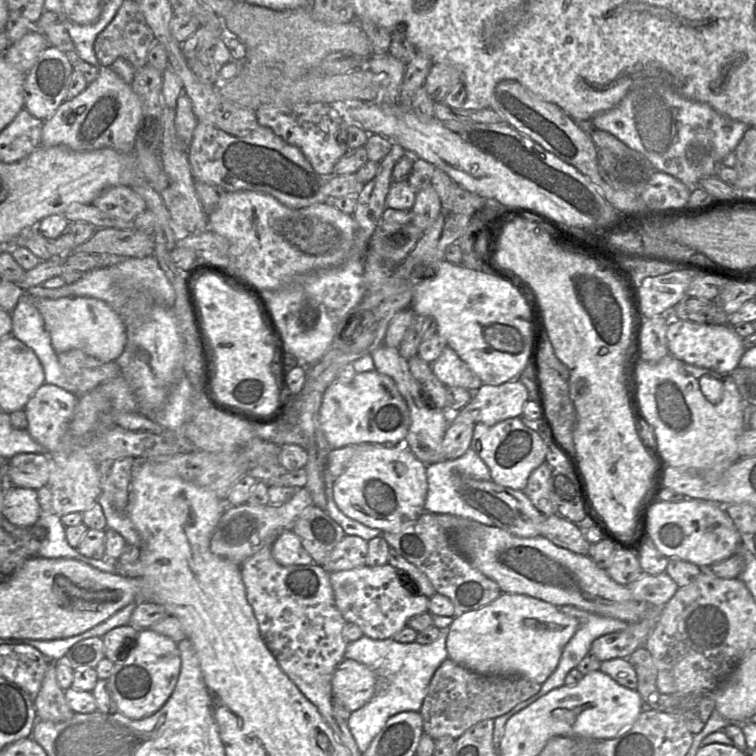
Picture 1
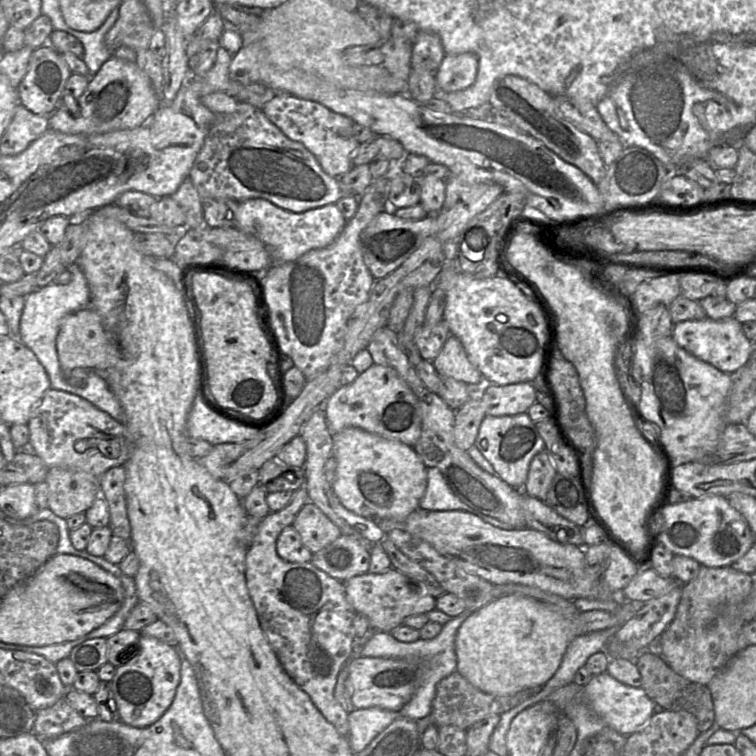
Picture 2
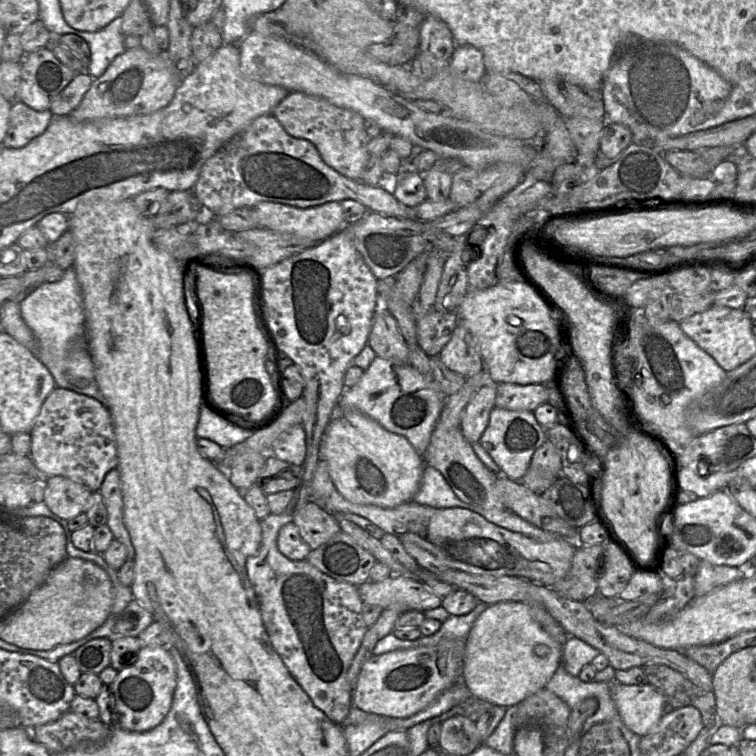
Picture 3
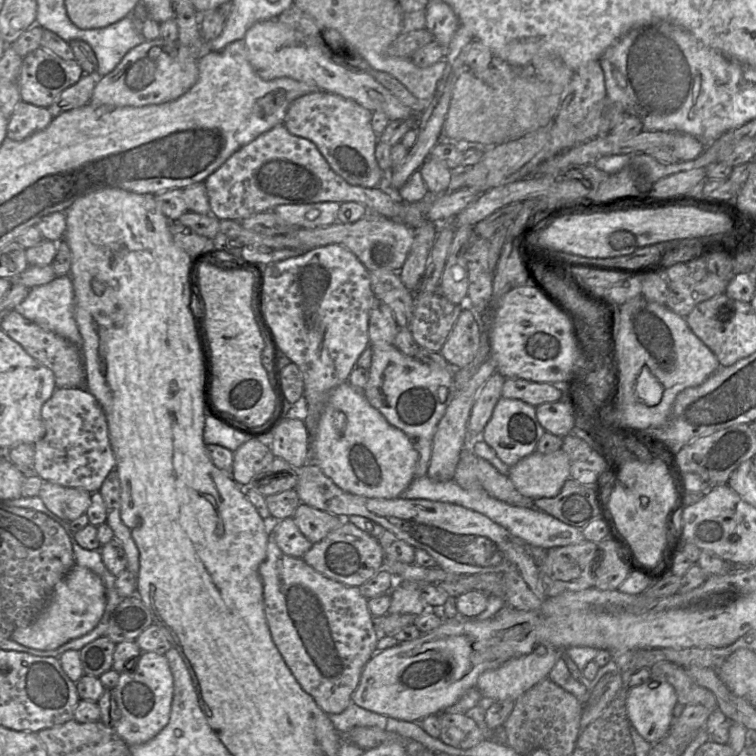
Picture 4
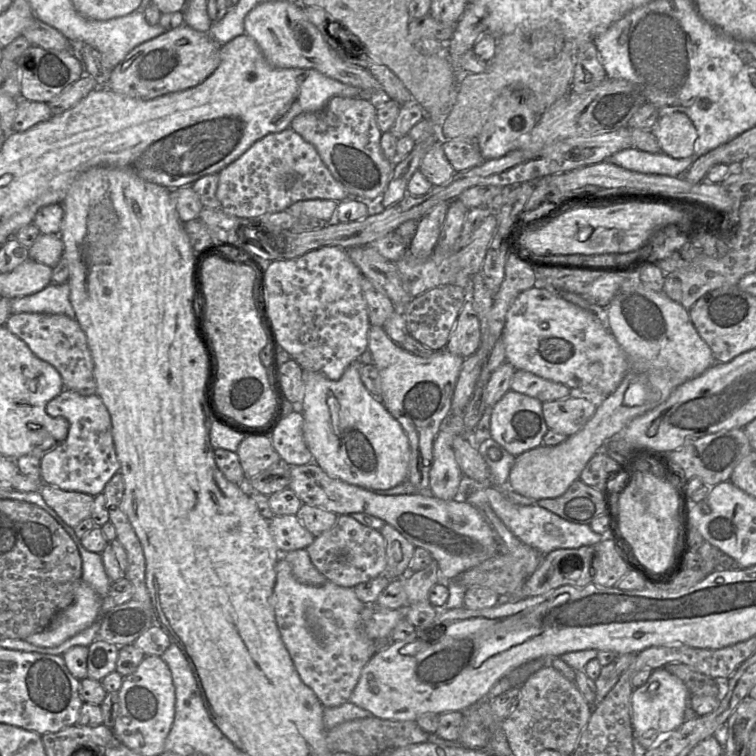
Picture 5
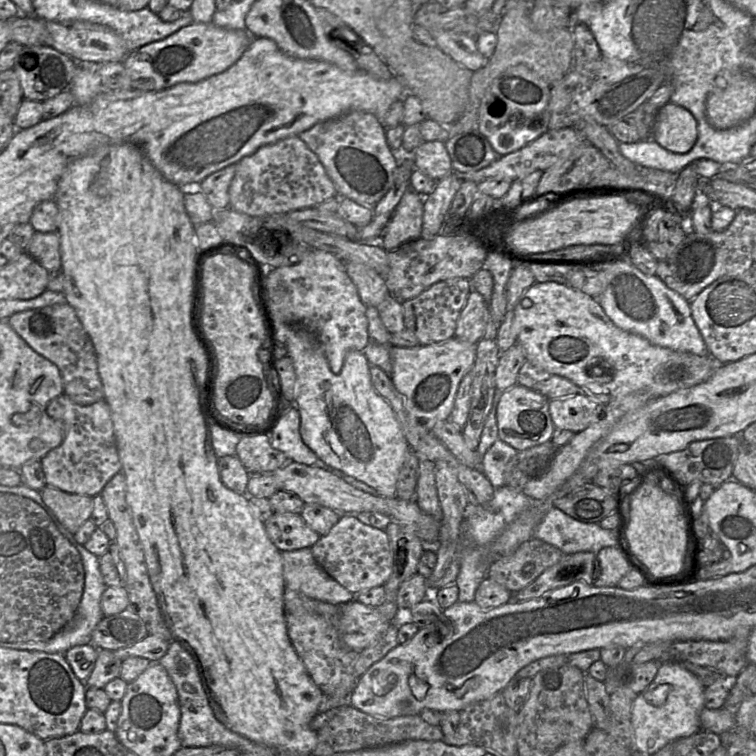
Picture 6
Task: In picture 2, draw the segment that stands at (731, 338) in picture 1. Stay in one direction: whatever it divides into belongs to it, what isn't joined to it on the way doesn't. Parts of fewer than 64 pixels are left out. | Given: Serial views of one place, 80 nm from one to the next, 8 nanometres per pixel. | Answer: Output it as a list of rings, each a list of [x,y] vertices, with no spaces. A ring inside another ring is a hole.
[[[733,317],[682,321],[674,324],[671,337],[696,358],[727,374],[732,374],[748,363],[753,352],[750,340],[743,333],[742,324]]]

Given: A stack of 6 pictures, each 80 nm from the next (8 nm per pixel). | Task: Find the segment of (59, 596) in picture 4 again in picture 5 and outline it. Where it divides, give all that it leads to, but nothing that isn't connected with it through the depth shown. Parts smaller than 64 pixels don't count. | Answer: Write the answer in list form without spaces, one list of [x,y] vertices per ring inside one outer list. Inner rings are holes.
[[[81,581],[73,603],[57,613],[43,631],[34,633],[25,640],[35,646],[56,647],[98,620],[100,606],[101,597],[91,586]]]

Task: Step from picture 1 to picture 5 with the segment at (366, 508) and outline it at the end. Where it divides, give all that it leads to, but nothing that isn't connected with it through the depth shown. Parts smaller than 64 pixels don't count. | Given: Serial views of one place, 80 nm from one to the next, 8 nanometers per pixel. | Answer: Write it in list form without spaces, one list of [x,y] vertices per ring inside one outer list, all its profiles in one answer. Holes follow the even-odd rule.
[[[357,359],[347,367],[339,380],[330,380],[321,372],[303,370],[304,394],[301,402],[304,441],[313,455],[313,462],[331,477],[370,491],[387,490],[408,479],[409,439],[381,400],[364,386],[360,378],[362,366]]]

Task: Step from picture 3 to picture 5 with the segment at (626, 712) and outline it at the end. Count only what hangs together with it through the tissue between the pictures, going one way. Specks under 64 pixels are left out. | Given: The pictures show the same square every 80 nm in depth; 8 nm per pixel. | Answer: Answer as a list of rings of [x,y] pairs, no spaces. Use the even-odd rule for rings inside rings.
[[[664,667],[655,669],[643,686],[632,691],[633,738],[636,738],[646,750],[666,739],[686,721],[685,712],[690,698],[691,695],[681,679],[668,672]]]

